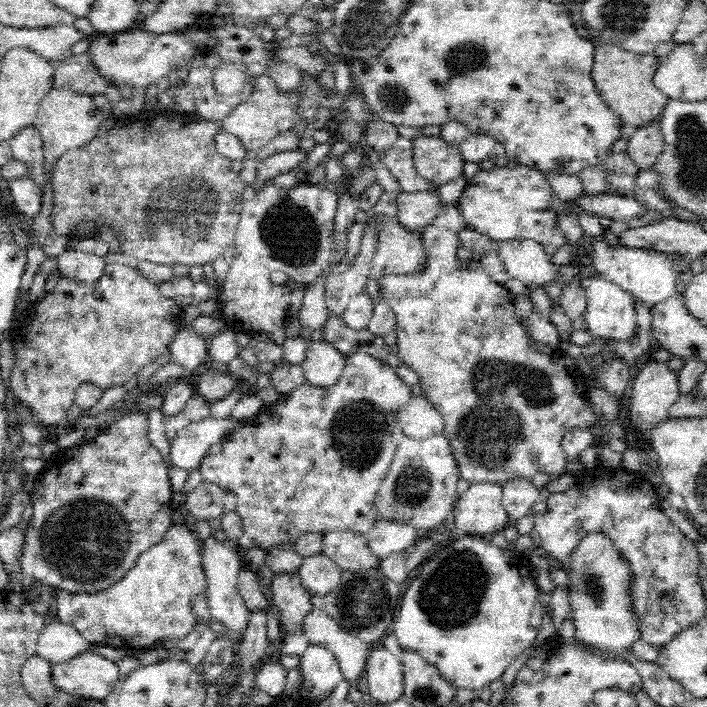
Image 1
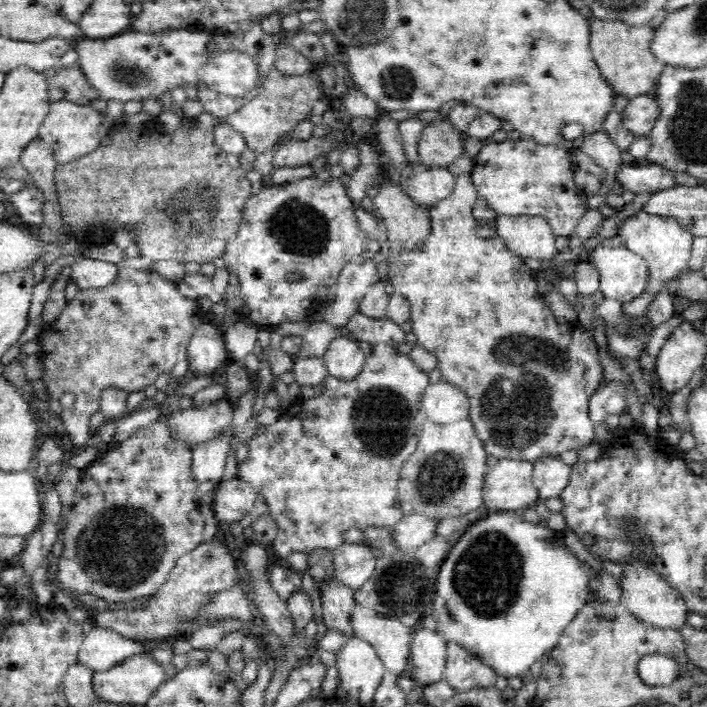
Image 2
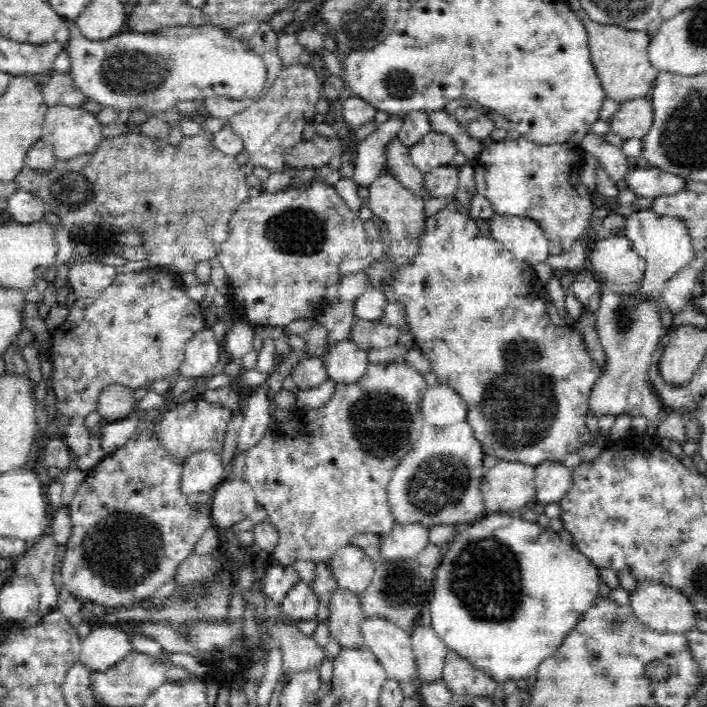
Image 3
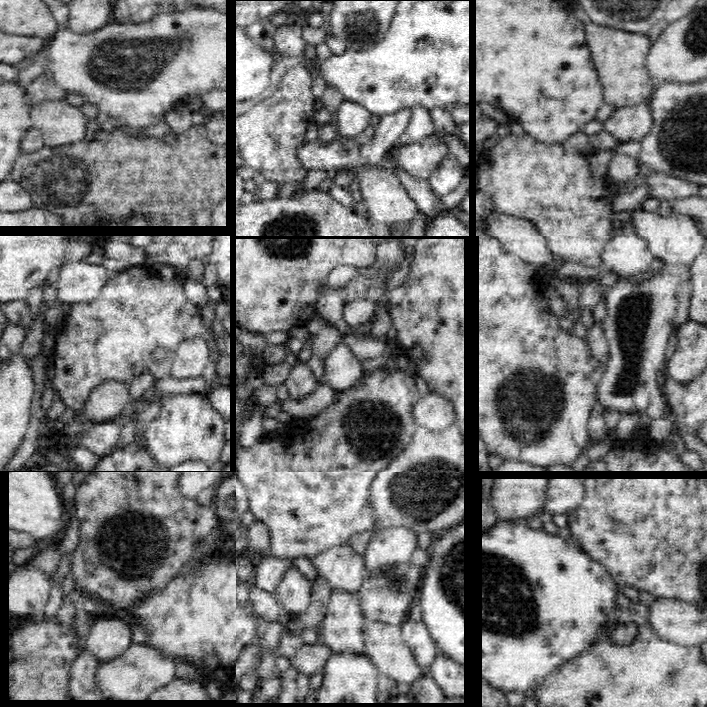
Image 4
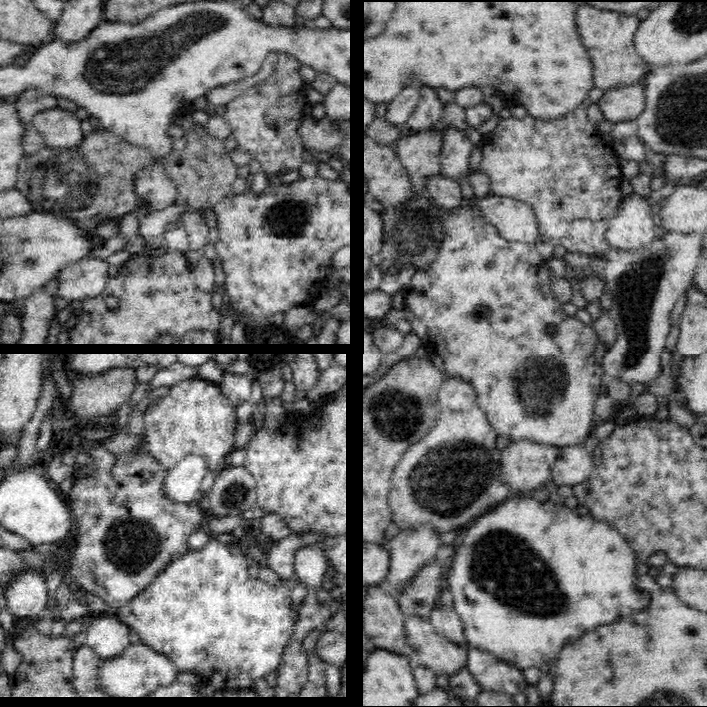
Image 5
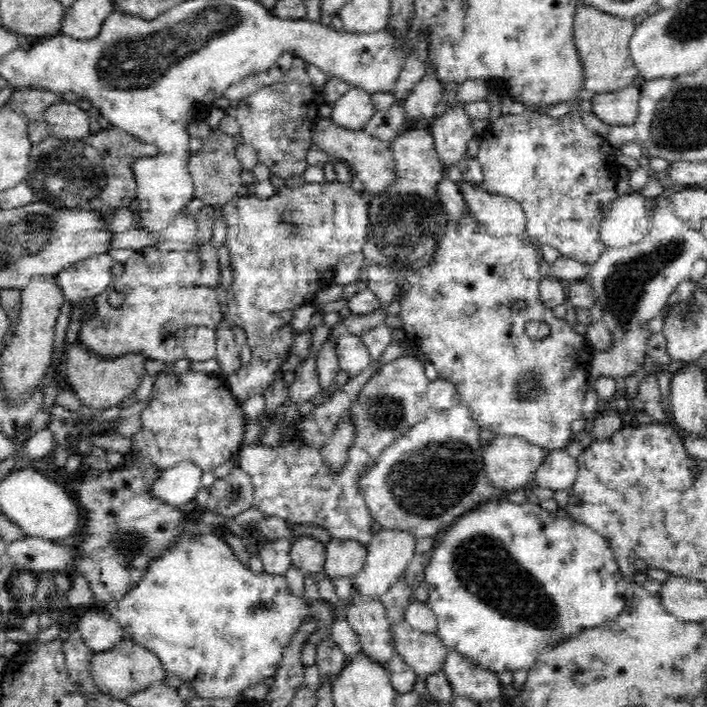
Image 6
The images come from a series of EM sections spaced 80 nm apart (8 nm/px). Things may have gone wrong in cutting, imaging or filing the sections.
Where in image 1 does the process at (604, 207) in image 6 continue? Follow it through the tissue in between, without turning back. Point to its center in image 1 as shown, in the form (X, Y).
(514, 204)

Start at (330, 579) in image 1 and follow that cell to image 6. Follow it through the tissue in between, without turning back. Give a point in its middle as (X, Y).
(345, 558)

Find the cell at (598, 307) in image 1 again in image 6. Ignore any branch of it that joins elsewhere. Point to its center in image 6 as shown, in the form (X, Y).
(626, 223)

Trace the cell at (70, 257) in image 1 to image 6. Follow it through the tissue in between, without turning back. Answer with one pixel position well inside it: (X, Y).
(92, 277)

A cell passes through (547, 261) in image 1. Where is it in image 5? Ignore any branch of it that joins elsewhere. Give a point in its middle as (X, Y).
(517, 221)

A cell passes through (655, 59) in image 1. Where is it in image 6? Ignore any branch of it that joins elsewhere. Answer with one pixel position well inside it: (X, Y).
(602, 41)

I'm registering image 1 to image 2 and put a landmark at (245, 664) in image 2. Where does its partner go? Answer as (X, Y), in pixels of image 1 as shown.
(202, 668)

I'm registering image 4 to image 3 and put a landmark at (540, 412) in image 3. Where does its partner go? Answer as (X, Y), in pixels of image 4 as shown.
(548, 411)

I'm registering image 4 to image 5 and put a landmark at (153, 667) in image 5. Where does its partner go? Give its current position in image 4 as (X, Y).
(149, 671)

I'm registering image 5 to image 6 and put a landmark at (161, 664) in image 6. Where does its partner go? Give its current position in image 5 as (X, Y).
(169, 669)

